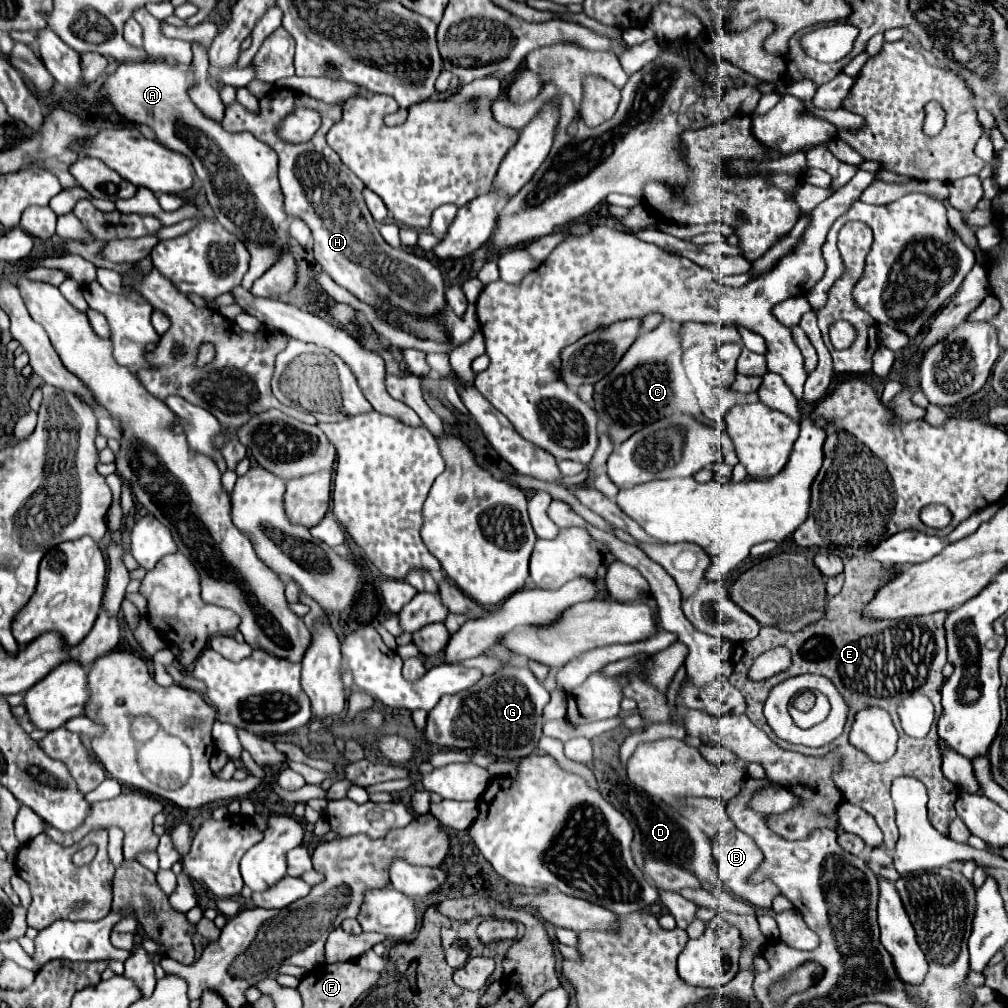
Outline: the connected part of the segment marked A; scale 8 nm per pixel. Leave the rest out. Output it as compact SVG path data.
M154 59L154 61L144 61L144 63L124 61L124 63L120 63L120 67L116 69L114 75L106 77L102 89L108 97L108 103L118 113L122 113L128 121L152 127L160 143L164 143L172 151L186 155L192 161L194 171L196 171L198 179L202 181L208 203L210 203L218 223L224 229L228 229L230 233L234 233L236 237L240 237L240 241L244 241L244 245L248 247L248 251L252 255L250 269L242 279L242 287L246 291L250 291L252 283L262 273L266 273L266 269L270 265L274 265L274 261L280 257L282 249L286 247L286 239L288 239L288 231L282 229L282 221L286 219L286 213L282 209L282 193L280 193L280 185L278 185L278 155L268 145L264 145L262 141L252 137L250 133L228 133L222 129L220 123L202 115L202 111L196 109L196 105L190 101L190 97L186 93L192 83L194 83L194 77L190 71L184 71L166 59Z

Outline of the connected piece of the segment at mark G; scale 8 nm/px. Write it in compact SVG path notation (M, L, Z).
M496 645L490 655L506 661L506 667L490 677L484 675L472 689L460 691L456 695L440 697L438 705L428 713L428 725L426 725L424 735L426 735L428 743L438 745L438 747L450 747L450 749L460 749L460 751L466 751L470 747L472 751L480 751L480 753L492 755L496 759L502 759L502 757L512 759L512 761L524 759L526 755L530 755L536 749L536 745L542 737L542 709L548 703L550 695L544 689L544 685L538 683L538 679L530 673L530 669L514 667L508 663L512 659L512 653L508 653L506 649L500 649L500 645Z

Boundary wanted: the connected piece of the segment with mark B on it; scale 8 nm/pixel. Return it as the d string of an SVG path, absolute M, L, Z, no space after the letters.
M736 831L736 833L726 833L726 835L720 835L720 837L713 837L711 842L717 873L723 885L730 889L736 897L740 897L740 899L744 899L744 901L748 901L748 903L752 903L756 907L770 909L774 897L780 895L780 889L770 879L764 879L762 883L754 883L754 885L750 883L750 875L764 861L764 855L760 853L760 849L752 841L752 837L748 837L742 831Z

